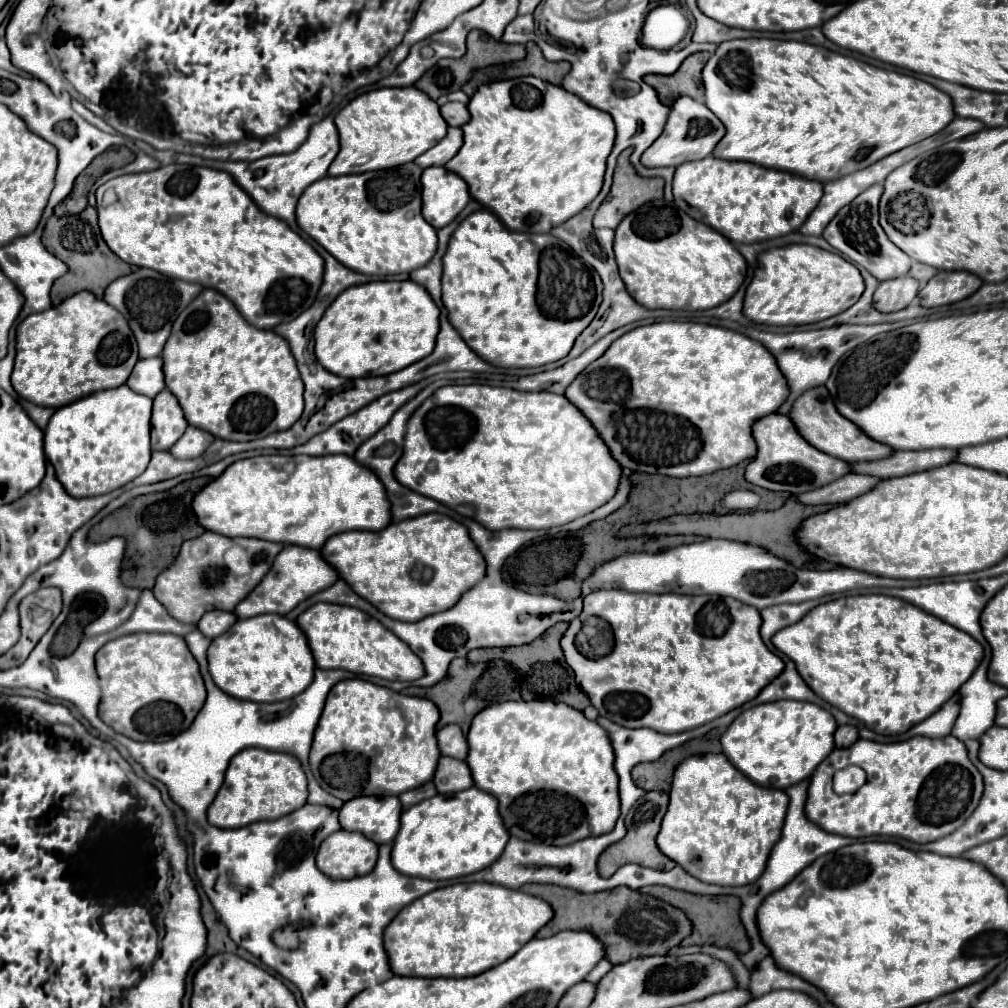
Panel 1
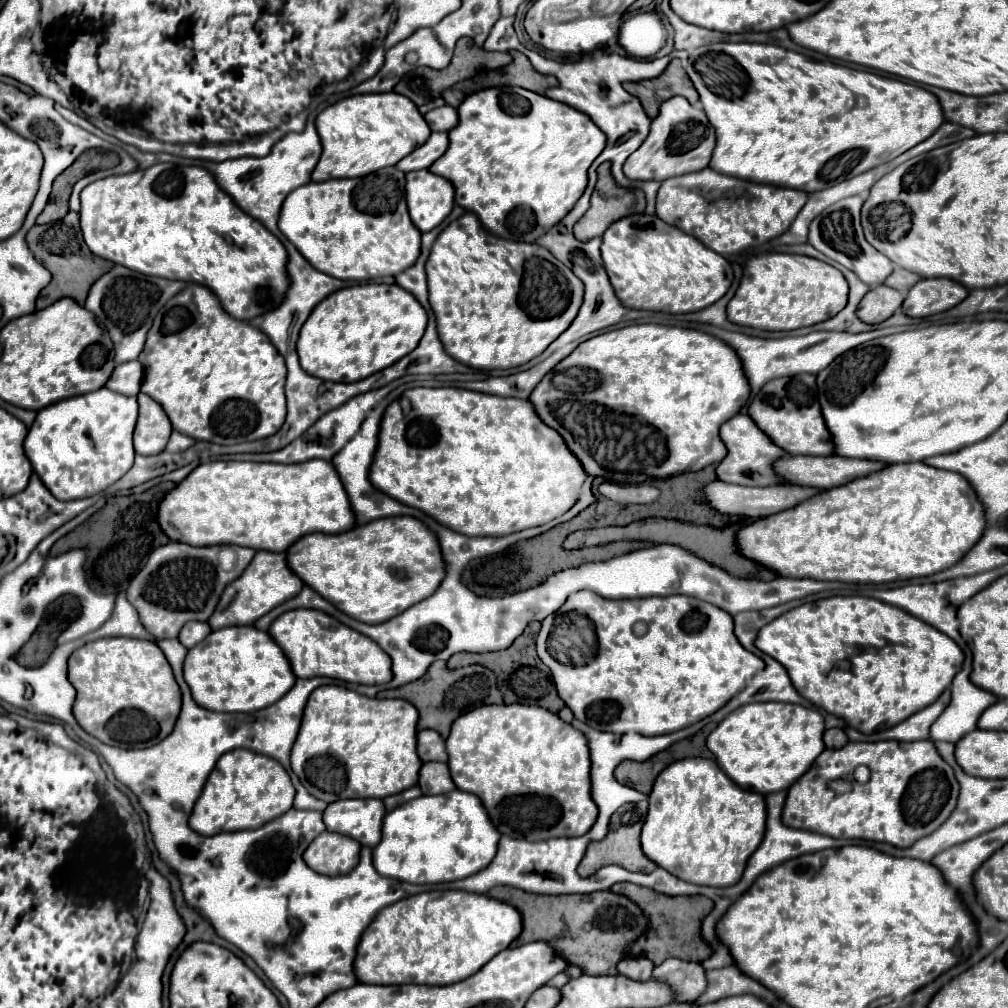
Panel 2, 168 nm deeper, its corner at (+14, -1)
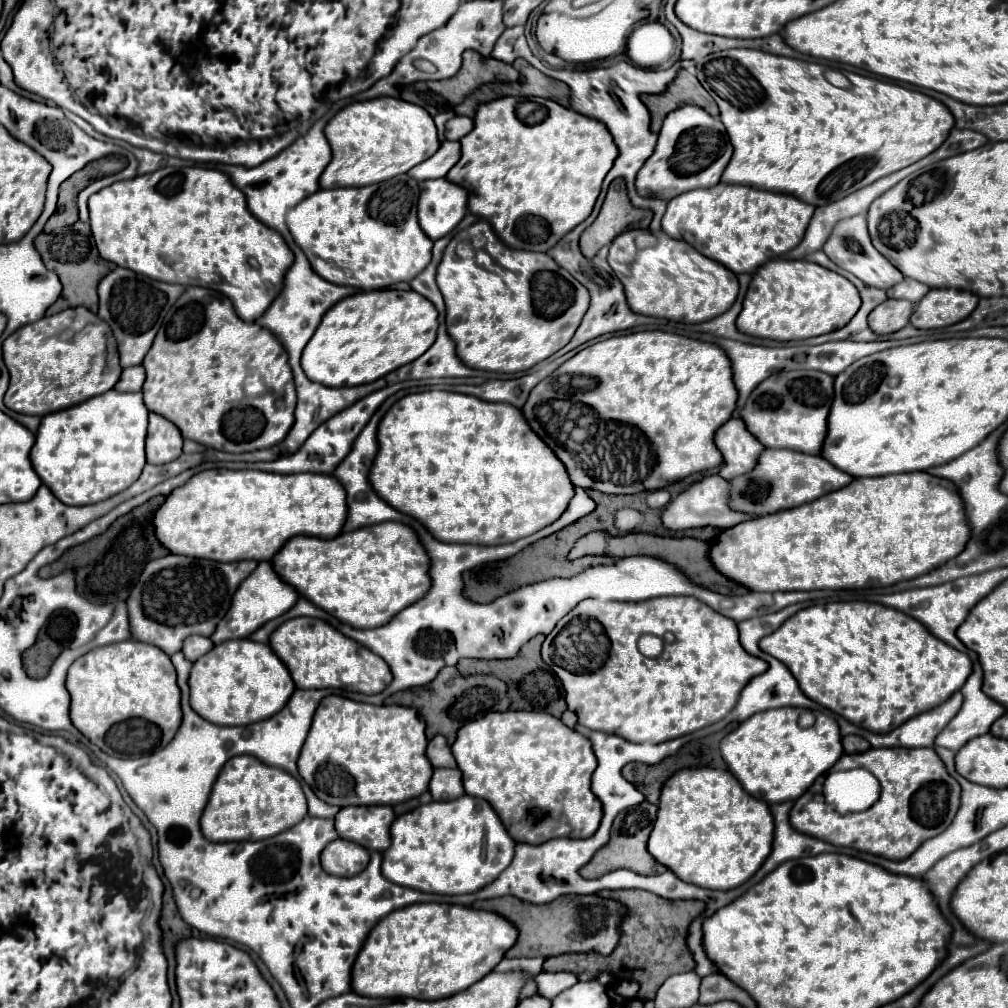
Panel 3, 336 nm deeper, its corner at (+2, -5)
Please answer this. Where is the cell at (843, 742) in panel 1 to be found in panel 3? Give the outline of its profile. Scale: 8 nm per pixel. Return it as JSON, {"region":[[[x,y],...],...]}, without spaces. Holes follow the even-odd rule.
{"region":[[[846,735],[842,739],[842,745],[844,745],[846,753],[862,753],[862,751],[870,749],[868,741],[864,737],[858,737],[858,735]]]}

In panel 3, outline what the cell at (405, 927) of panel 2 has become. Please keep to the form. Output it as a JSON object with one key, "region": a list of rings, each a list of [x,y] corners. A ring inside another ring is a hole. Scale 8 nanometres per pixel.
{"region":[[[438,903],[408,905],[386,915],[368,933],[352,965],[352,991],[382,999],[444,999],[488,975],[516,937],[516,927],[492,911]]]}

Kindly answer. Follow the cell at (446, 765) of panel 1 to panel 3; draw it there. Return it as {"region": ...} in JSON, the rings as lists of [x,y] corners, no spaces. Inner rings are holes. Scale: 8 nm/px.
{"region":[[[434,769],[428,791],[434,801],[450,801],[464,795],[460,769]]]}

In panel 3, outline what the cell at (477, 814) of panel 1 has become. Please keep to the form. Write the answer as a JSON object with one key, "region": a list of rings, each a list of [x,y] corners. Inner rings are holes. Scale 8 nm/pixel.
{"region":[[[462,795],[456,801],[432,801],[428,805],[420,805],[396,817],[390,827],[390,835],[392,845],[382,853],[382,875],[396,885],[438,895],[464,895],[484,889],[512,863],[516,845],[488,801],[470,795]]]}

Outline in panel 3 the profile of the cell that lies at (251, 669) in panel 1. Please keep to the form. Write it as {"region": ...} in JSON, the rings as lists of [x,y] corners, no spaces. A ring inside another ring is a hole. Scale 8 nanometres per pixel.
{"region":[[[236,639],[216,645],[200,657],[190,671],[190,707],[214,725],[250,725],[278,713],[294,691],[294,681],[288,669],[270,645],[254,643],[250,639]]]}

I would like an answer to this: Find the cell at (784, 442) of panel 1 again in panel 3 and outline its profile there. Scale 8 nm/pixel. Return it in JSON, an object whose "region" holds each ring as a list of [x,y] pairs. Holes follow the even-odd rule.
{"region":[[[728,419],[716,431],[714,443],[724,457],[724,463],[718,473],[724,479],[732,479],[740,473],[748,473],[748,469],[754,469],[758,453],[764,451],[764,445],[752,439],[740,419]]]}

